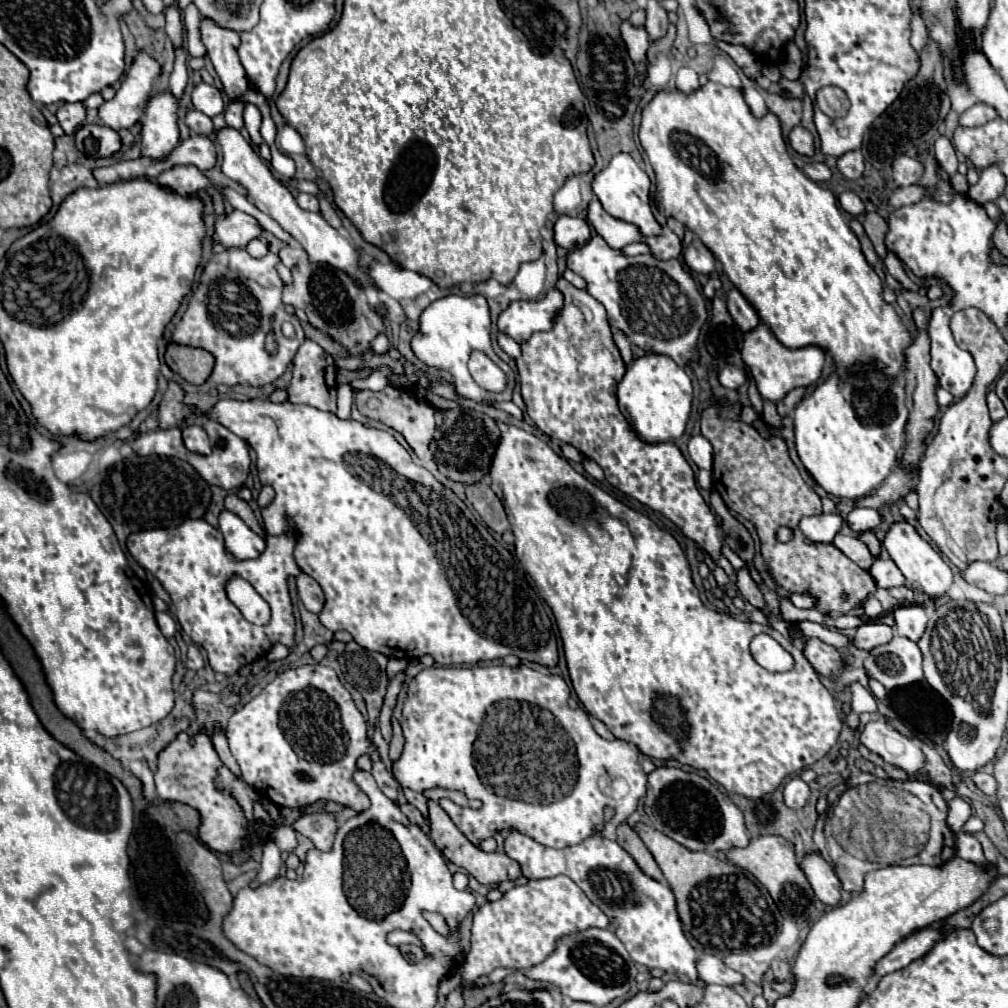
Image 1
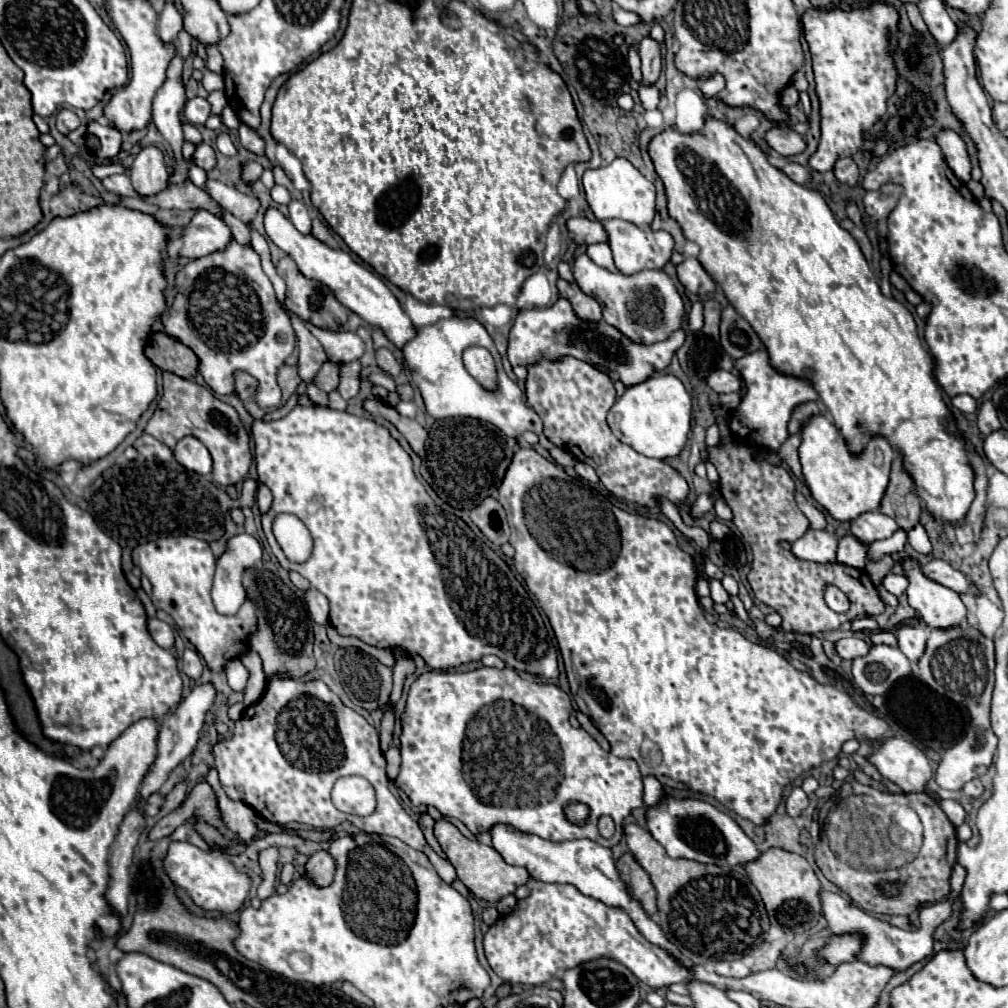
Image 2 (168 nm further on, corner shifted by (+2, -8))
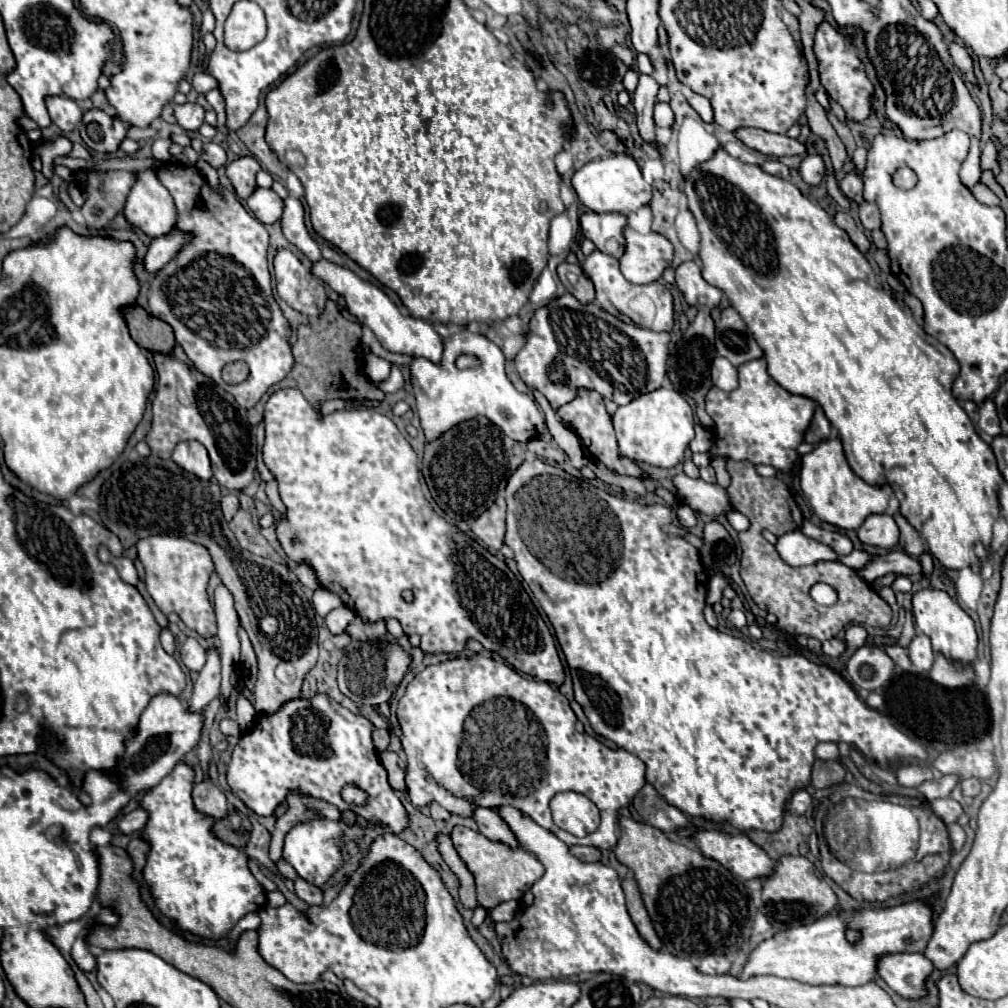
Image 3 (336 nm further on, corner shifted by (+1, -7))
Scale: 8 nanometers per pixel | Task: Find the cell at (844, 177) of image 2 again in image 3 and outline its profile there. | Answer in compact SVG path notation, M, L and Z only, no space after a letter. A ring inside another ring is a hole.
M857 171L847 173L843 177L843 181L839 183L839 187L847 195L847 199L851 199L855 203L861 203L863 201L863 195L861 195L863 193L863 179L861 179L861 175Z

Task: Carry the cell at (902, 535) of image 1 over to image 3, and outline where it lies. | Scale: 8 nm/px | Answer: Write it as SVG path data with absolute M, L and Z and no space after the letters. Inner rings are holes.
M941 589L917 591L913 595L913 613L915 613L917 629L931 639L933 651L941 651L949 659L961 661L961 663L971 663L977 657L975 623L967 615L967 611L947 591L941 591Z

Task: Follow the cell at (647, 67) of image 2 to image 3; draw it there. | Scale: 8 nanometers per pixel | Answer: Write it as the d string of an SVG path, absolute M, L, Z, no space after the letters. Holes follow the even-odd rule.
M639 75L639 85L633 93L633 105L637 115L637 127L645 141L655 141L653 133L653 105L657 101L659 83L651 75Z

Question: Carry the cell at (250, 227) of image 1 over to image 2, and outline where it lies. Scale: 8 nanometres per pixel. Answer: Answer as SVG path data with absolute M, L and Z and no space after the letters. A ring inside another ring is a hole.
M198 210L190 224L184 226L182 232L182 250L180 256L184 258L200 258L212 254L216 250L224 250L232 238L230 228L208 210Z

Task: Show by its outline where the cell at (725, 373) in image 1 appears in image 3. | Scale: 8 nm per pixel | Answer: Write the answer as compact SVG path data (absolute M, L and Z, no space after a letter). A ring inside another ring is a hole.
M715 357L711 367L711 383L723 391L733 391L737 387L737 369L725 357Z

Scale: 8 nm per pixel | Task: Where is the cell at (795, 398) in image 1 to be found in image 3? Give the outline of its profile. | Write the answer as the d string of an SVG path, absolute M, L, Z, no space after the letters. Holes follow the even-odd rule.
M817 405L817 407L815 407L813 421L811 421L809 429L805 431L805 441L817 445L817 443L821 443L821 441L827 439L827 437L831 437L831 423L827 421L823 409Z

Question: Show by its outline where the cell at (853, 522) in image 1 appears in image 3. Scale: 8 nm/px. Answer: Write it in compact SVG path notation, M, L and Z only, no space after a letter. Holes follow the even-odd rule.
M873 513L857 529L857 535L865 545L889 549L899 541L899 527L889 513Z

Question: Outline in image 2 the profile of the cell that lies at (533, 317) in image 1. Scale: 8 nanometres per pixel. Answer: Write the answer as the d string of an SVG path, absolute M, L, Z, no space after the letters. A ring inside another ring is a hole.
M558 298L548 308L534 308L534 310L520 310L514 326L510 330L510 344L508 344L508 360L512 366L532 366L540 360L558 362L564 356L578 358L582 362L588 362L596 366L598 370L604 370L612 382L622 382L626 388L636 386L640 382L646 382L650 376L662 372L674 352L684 344L684 328L672 332L664 342L654 344L638 344L620 334L614 326L608 322L588 322L574 314L572 304L566 298Z

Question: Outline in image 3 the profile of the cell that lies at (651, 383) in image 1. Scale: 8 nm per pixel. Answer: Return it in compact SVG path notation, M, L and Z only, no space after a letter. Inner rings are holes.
M655 389L633 399L627 405L621 405L613 415L615 435L619 443L619 451L635 459L639 463L655 465L655 467L675 467L683 461L683 453L693 439L693 409L687 399L675 389Z

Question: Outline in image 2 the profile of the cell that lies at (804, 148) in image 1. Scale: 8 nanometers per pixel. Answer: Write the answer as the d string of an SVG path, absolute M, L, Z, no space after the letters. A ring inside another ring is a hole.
M788 126L770 128L766 132L764 140L768 142L770 148L774 148L782 156L794 156L794 154L800 154L806 148L806 142L802 140L802 136Z

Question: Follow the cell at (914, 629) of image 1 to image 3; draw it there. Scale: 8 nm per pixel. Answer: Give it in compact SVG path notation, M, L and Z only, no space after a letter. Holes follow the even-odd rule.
M915 635L913 641L909 643L909 659L915 665L915 669L919 673L929 671L933 665L933 649L931 649L931 641L925 635Z

